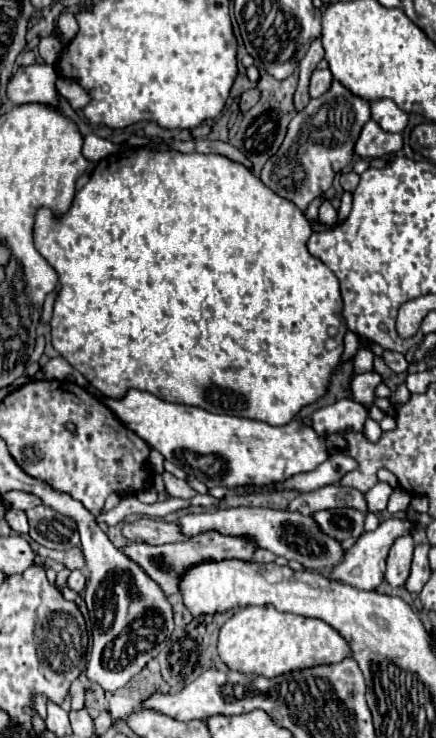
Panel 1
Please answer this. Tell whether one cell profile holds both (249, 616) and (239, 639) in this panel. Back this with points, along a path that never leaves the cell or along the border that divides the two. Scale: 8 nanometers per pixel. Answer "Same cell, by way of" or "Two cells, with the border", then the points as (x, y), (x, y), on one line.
Same cell, by way of (237, 627)

